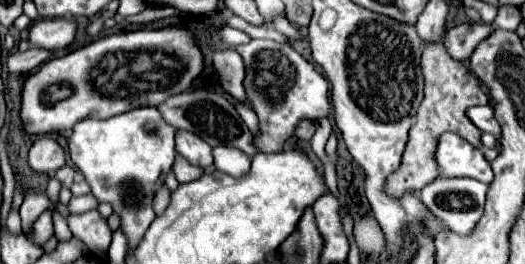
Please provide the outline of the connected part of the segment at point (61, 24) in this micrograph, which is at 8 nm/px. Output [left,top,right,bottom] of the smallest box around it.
[29,18,77,52]

